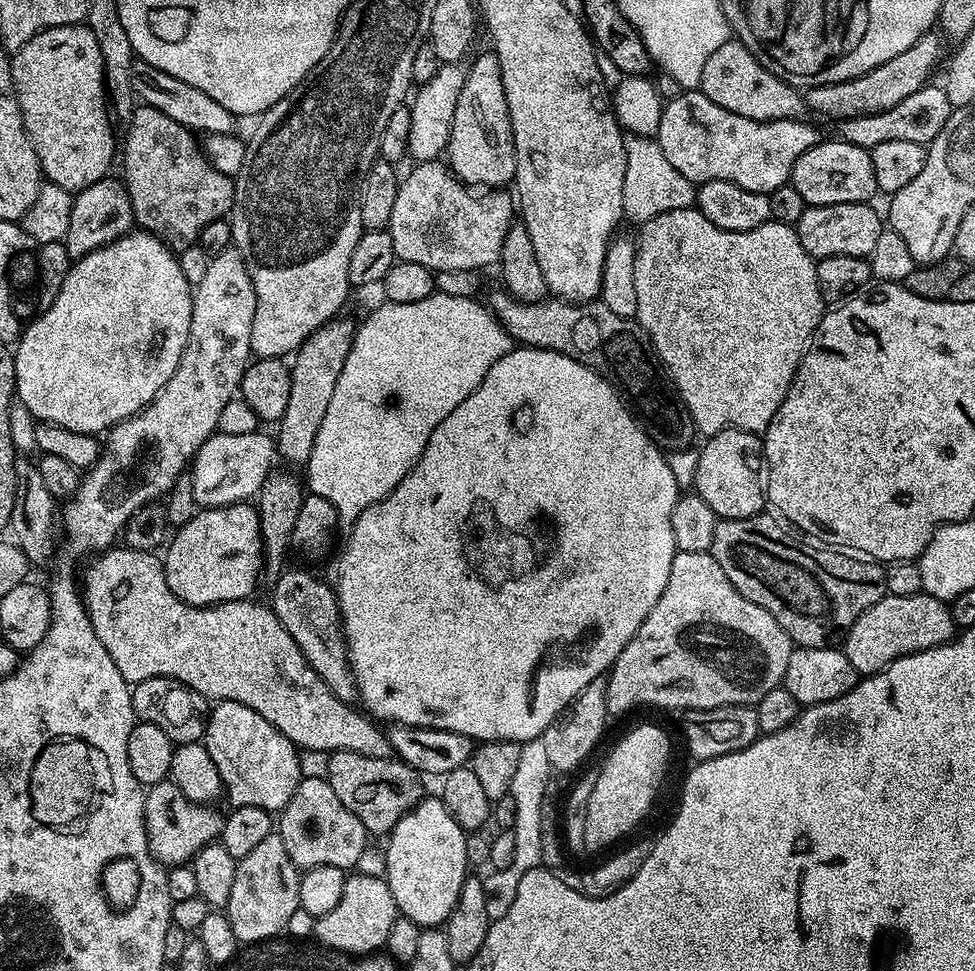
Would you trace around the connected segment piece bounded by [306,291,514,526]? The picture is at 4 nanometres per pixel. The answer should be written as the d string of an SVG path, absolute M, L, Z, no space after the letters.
M433 291L422 302L381 303L381 308L359 321L350 354L346 354L342 374L338 374L338 386L334 386L330 406L326 406L326 418L318 426L318 438L314 438L314 450L306 465L307 487L312 494L321 495L333 504L341 525L351 525L362 510L385 500L396 489L418 458L422 458L430 434L474 394L490 366L512 351L511 334L478 301L470 296L454 298Z

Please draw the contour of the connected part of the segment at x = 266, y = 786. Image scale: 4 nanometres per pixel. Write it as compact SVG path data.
M221 700L211 705L202 743L214 766L218 766L220 783L229 805L262 806L262 810L278 814L300 785L301 753L296 745L273 724L266 722L258 710L242 706L242 702Z

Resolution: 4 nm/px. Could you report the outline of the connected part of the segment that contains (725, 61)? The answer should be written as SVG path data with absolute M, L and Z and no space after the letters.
M730 38L710 54L702 70L699 91L723 109L756 121L799 119L806 110L803 95L766 70L751 47L743 41L736 41L736 38Z

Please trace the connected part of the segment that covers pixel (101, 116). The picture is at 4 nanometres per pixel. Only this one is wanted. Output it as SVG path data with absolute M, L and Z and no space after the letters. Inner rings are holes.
M87 23L67 24L34 34L30 42L19 45L16 50L16 57L13 55L10 60L12 86L43 179L73 194L81 192L86 186L94 186L94 182L105 179L111 173L108 171L112 168L112 154L118 150L118 136L116 138L112 133L113 117L110 115L110 97L104 82L104 63L102 50L98 50L98 38L94 38Z

